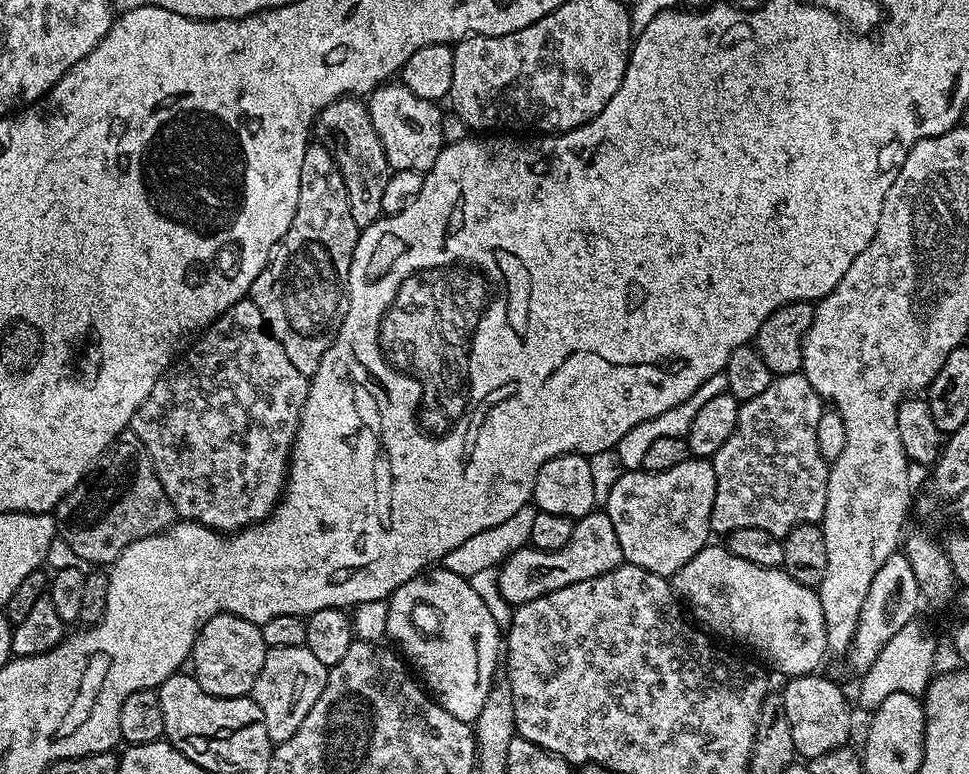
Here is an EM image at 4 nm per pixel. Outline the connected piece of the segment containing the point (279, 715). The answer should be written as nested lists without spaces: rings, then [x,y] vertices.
[[[307,646],[268,649],[266,662],[262,662],[262,670],[258,670],[250,695],[258,710],[262,710],[262,718],[266,718],[266,734],[270,734],[273,745],[286,742],[286,738],[293,736],[298,726],[302,726],[314,702],[318,702],[327,677],[328,667],[314,658]]]

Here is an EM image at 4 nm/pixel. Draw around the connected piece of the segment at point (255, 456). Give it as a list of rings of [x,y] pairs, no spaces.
[[[250,298],[234,302],[230,310],[223,312],[207,330],[200,333],[195,343],[161,374],[158,382],[154,382],[154,390],[150,390],[150,398],[146,398],[142,406],[138,406],[138,410],[132,415],[130,425],[131,435],[137,436],[142,446],[146,446],[146,454],[150,454],[150,462],[154,462],[158,482],[162,482],[162,490],[166,490],[166,498],[170,498],[177,517],[212,528],[215,532],[231,534],[242,528],[248,528],[251,524],[258,524],[272,515],[272,511],[284,494],[288,458],[292,455],[292,443],[296,440],[296,428],[300,425],[300,411],[306,402],[308,381],[309,377],[295,368],[294,362],[286,358],[286,350],[282,350],[280,343],[269,334],[264,326],[262,310],[258,310],[258,306],[254,306]]]

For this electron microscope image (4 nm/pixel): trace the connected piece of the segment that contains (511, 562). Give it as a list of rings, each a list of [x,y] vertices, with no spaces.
[[[593,510],[572,525],[570,542],[562,550],[543,552],[531,546],[519,548],[514,554],[505,558],[498,568],[498,586],[502,598],[513,606],[525,604],[542,594],[562,590],[562,586],[574,586],[574,582],[586,582],[586,578],[598,578],[619,564],[625,563],[622,546],[618,544],[618,533],[614,522],[610,522],[607,511]]]

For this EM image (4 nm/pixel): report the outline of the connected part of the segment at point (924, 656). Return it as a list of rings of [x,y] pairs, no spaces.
[[[919,619],[911,620],[886,646],[882,646],[882,654],[874,658],[870,670],[860,677],[860,704],[865,710],[882,706],[882,701],[890,694],[910,694],[923,697],[932,682],[936,664],[936,640],[920,625]]]

